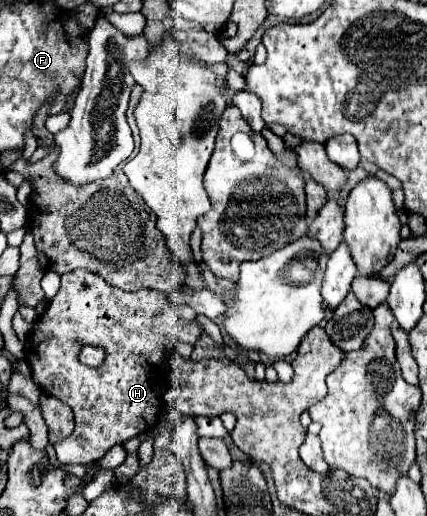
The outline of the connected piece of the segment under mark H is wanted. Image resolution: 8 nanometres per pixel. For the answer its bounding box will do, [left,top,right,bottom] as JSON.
[25,270,203,464]

